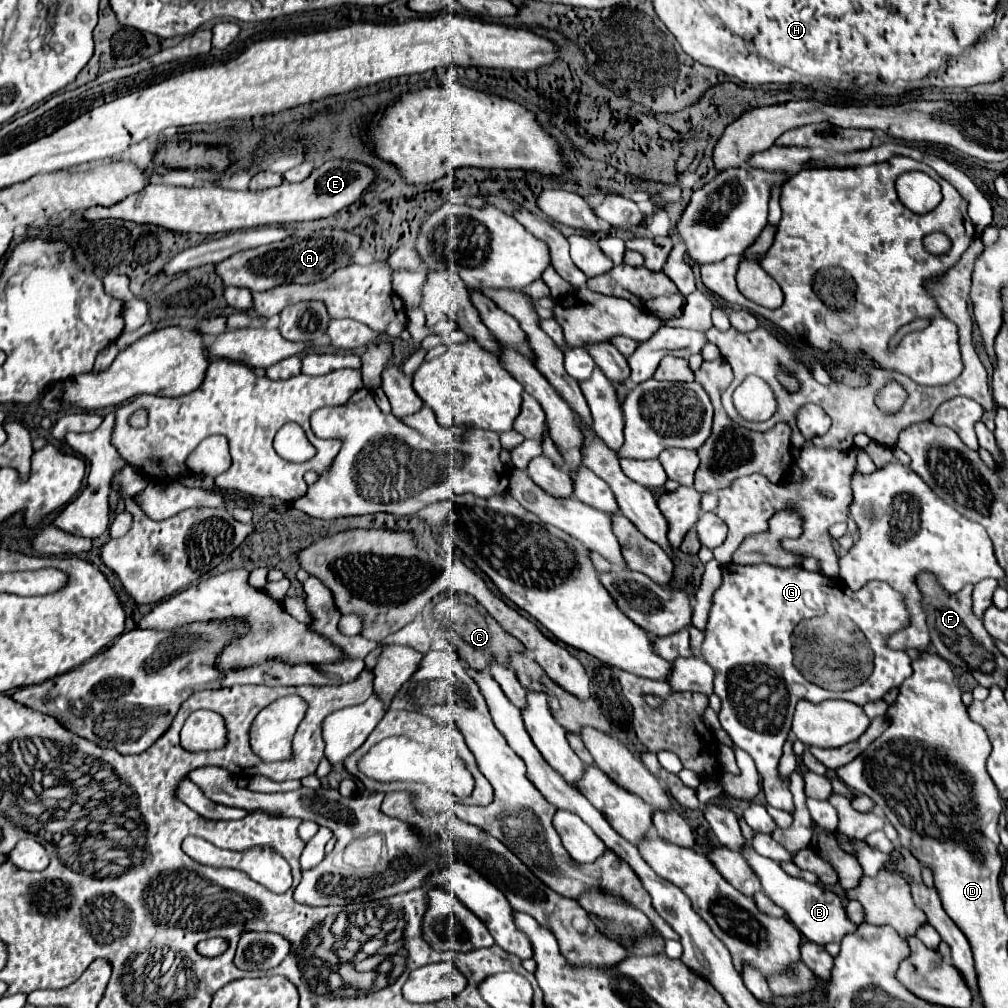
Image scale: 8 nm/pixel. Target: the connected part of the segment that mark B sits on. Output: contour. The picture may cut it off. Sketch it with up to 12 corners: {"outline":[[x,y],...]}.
{"outline":[[752,847],[742,857],[808,941],[856,931],[836,893],[786,875]]}

